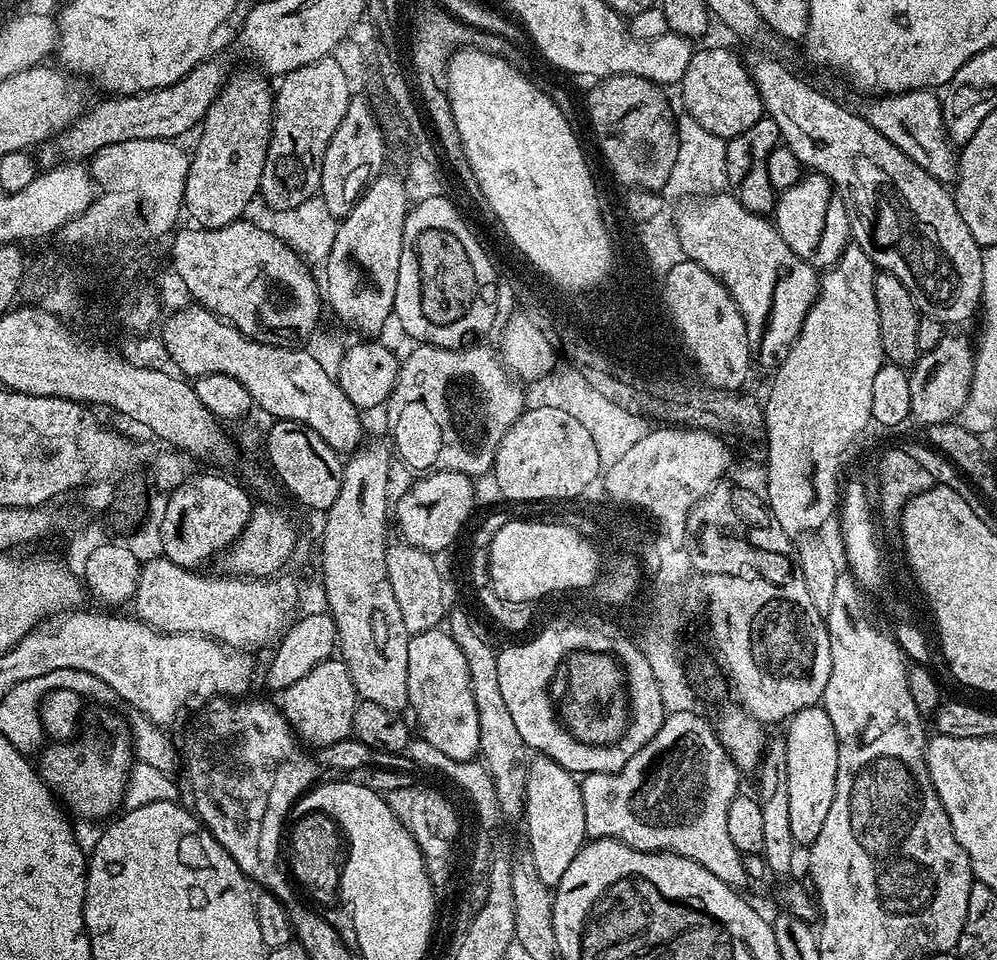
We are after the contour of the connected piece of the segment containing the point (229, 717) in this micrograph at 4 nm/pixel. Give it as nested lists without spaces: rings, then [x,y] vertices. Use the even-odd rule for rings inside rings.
[[[212,698],[207,701],[208,704],[201,712],[196,712],[192,716],[192,721],[188,724],[188,729],[184,732],[184,744],[182,740],[182,773],[188,779],[188,792],[192,795],[191,807],[194,809],[195,815],[201,824],[207,828],[208,833],[215,838],[218,846],[222,846],[222,850],[226,850],[226,854],[230,854],[230,858],[234,858],[234,862],[238,866],[238,870],[242,870],[242,874],[248,877],[249,881],[255,882],[257,885],[264,885],[264,875],[262,875],[262,861],[258,854],[258,841],[262,830],[262,814],[266,814],[266,801],[270,794],[270,786],[274,782],[274,774],[278,770],[278,766],[283,761],[283,756],[289,756],[290,743],[288,732],[291,728],[288,725],[288,719],[285,718],[283,711],[279,707],[276,708],[268,700],[248,700],[249,698]]]

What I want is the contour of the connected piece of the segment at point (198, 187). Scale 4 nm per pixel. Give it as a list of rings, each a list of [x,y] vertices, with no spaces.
[[[236,72],[233,76],[231,73],[199,125],[200,137],[196,140],[196,149],[190,152],[183,203],[187,215],[199,227],[221,228],[241,219],[246,202],[260,191],[260,179],[266,166],[266,150],[272,133],[274,88],[267,75],[256,72]]]

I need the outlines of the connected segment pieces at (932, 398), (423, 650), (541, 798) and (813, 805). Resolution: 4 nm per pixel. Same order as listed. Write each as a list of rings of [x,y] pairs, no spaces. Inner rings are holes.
[[[952,334],[944,335],[934,350],[923,353],[912,365],[908,378],[911,419],[917,420],[922,426],[955,421],[968,400],[975,361],[973,345],[968,345],[966,337]]]
[[[431,628],[422,634],[412,636],[408,642],[408,702],[410,712],[420,723],[420,732],[430,737],[430,743],[450,758],[464,761],[464,666],[466,655],[459,649],[448,630]],[[432,720],[440,720],[432,728]]]
[[[541,754],[531,761],[528,770],[527,820],[526,847],[534,854],[535,865],[538,866],[538,875],[542,882],[555,886],[586,843],[586,810],[580,793],[580,780],[558,762]]]
[[[823,706],[798,710],[787,721],[786,727],[788,734],[784,734],[782,739],[786,746],[786,790],[790,794],[790,834],[794,834],[797,845],[811,846],[818,838],[818,834],[822,834],[826,814],[830,814],[830,802],[834,802],[838,778],[838,738],[834,722],[830,722],[830,714],[826,714]]]

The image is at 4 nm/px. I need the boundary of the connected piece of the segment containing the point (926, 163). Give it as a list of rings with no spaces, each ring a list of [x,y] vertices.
[[[935,91],[894,92],[880,94],[869,100],[872,101],[862,108],[862,115],[870,122],[870,126],[878,130],[878,134],[894,142],[894,146],[898,146],[902,154],[918,162],[918,166],[922,166],[922,170],[930,173],[935,180],[955,181],[958,152],[944,129],[942,100]]]

